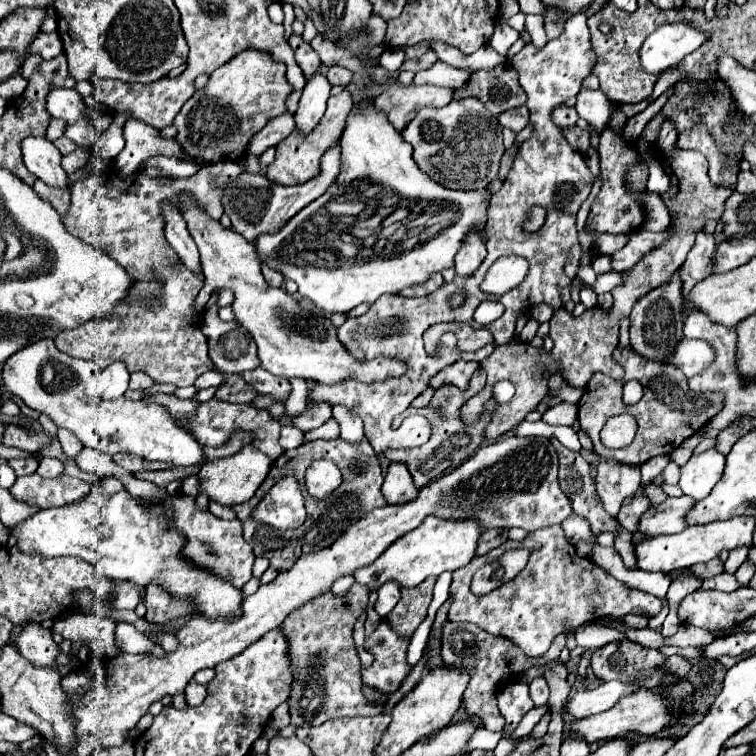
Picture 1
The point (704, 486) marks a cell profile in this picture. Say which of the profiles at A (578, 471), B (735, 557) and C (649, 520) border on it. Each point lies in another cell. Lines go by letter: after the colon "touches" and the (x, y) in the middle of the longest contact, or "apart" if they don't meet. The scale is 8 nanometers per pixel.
A: apart
B: apart
C: touches (690, 497)

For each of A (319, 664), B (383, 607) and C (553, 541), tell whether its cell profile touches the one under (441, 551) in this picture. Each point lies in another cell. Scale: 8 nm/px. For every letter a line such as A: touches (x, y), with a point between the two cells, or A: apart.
A: touches (363, 584)
B: touches (391, 580)
C: touches (465, 565)

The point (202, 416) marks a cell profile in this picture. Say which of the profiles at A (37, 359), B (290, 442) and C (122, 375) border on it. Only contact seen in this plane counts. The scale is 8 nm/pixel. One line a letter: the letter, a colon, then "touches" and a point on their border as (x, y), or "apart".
A: touches (196, 440)
B: touches (279, 441)
C: apart

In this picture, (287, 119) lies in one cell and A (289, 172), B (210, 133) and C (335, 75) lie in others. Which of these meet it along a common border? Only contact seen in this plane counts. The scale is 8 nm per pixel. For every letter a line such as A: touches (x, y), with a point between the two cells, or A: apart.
A: touches (285, 137)
B: touches (262, 128)
C: apart

